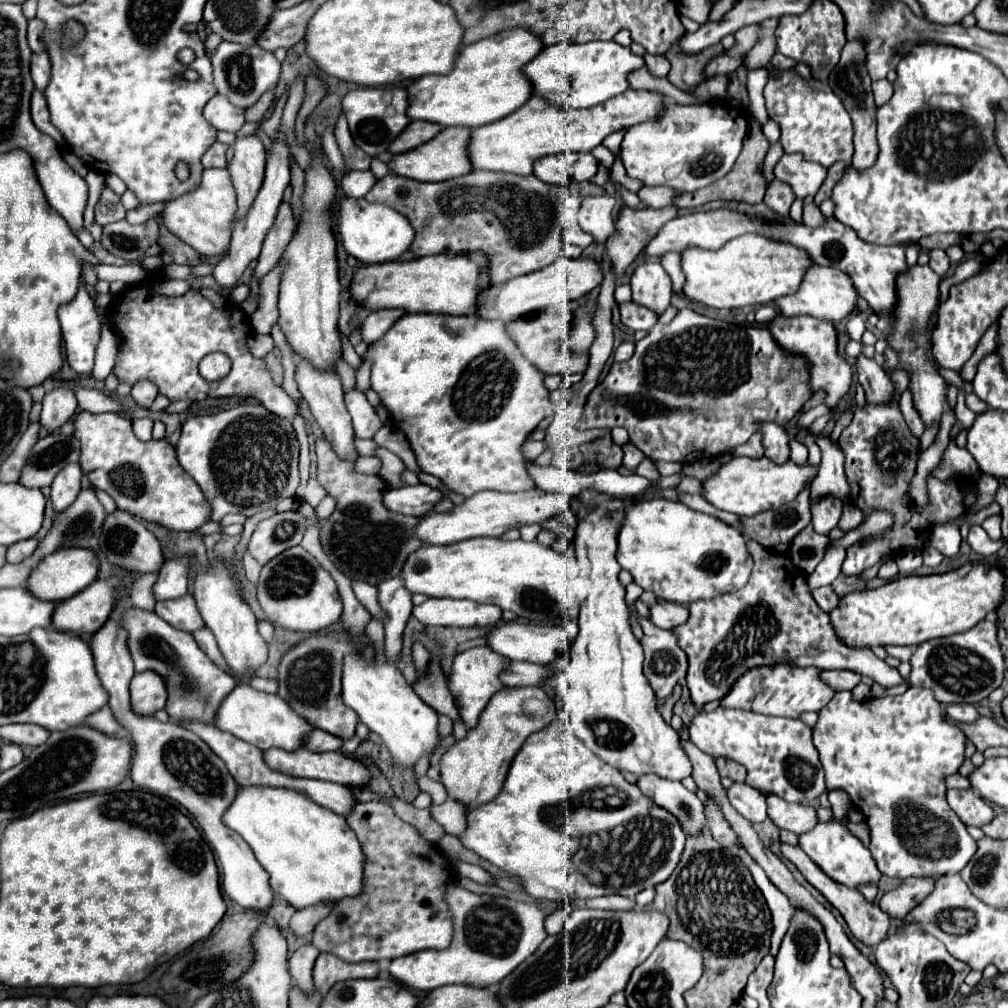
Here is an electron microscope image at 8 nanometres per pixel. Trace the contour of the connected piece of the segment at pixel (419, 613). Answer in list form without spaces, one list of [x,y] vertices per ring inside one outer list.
[[[428,599],[414,607],[412,615],[422,625],[442,627],[492,627],[502,621],[500,607],[466,599]]]

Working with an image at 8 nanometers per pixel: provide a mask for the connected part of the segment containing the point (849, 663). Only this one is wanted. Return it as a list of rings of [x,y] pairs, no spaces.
[[[752,539],[748,541],[748,551],[754,559],[754,569],[752,569],[748,583],[736,593],[728,593],[728,595],[720,595],[716,599],[692,603],[688,607],[690,609],[688,621],[682,623],[680,627],[672,629],[672,633],[678,637],[680,649],[686,651],[686,655],[688,655],[688,677],[686,679],[688,679],[690,697],[698,709],[708,701],[722,699],[730,691],[732,683],[746,669],[752,669],[756,665],[772,665],[772,663],[788,663],[790,661],[798,667],[814,665],[820,669],[856,671],[860,675],[872,677],[882,687],[892,687],[892,685],[904,683],[900,673],[894,667],[886,665],[882,659],[878,659],[870,649],[856,651],[856,647],[844,647],[844,643],[840,643],[840,639],[836,639],[836,631],[832,631],[830,615],[816,605],[814,597],[810,595],[806,575],[800,569],[796,569],[796,565],[792,563],[788,553],[776,553],[772,549],[760,547]]]

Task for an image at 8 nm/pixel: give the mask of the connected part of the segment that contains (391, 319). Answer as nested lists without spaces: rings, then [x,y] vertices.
[[[380,309],[380,311],[370,313],[360,327],[364,341],[368,345],[378,341],[402,315],[404,315],[404,309]]]

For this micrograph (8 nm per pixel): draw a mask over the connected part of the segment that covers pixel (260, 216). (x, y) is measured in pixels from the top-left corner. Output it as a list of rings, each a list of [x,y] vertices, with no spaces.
[[[280,133],[282,141],[274,141],[272,145],[272,151],[268,153],[268,161],[266,161],[266,177],[264,177],[264,183],[262,183],[262,189],[252,205],[252,209],[248,211],[248,215],[236,223],[234,231],[232,231],[232,241],[230,241],[230,249],[228,253],[222,257],[222,261],[214,267],[214,279],[224,287],[224,289],[230,289],[230,287],[236,287],[240,275],[244,273],[244,269],[248,267],[248,263],[252,259],[258,259],[260,255],[260,247],[262,247],[262,241],[264,241],[264,235],[268,233],[268,229],[272,227],[274,223],[274,217],[276,217],[276,211],[282,203],[282,193],[284,189],[290,185],[290,165],[288,165],[288,155],[290,155],[290,149],[284,141],[284,135]]]

